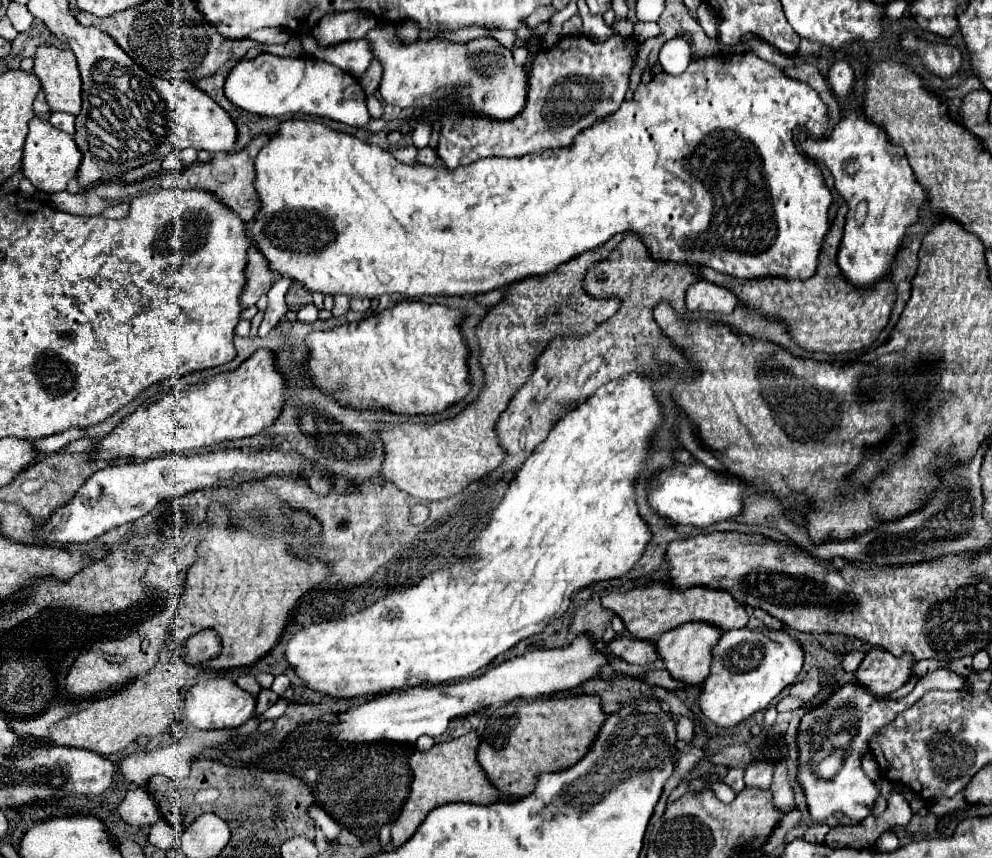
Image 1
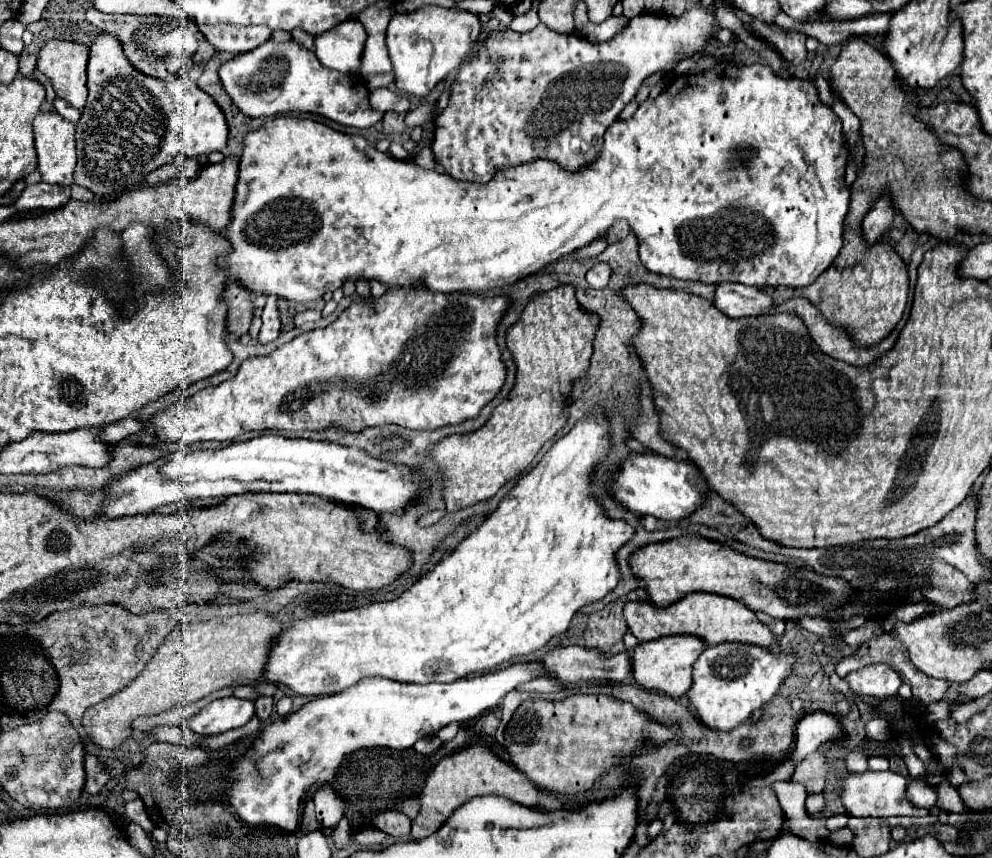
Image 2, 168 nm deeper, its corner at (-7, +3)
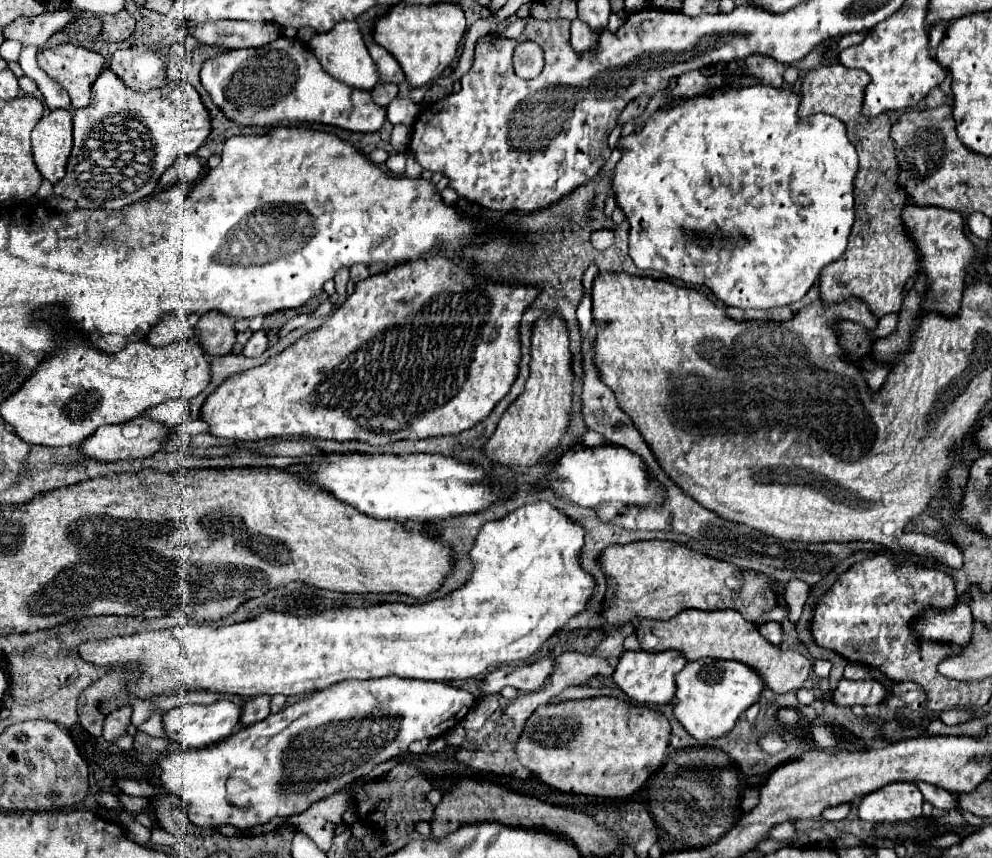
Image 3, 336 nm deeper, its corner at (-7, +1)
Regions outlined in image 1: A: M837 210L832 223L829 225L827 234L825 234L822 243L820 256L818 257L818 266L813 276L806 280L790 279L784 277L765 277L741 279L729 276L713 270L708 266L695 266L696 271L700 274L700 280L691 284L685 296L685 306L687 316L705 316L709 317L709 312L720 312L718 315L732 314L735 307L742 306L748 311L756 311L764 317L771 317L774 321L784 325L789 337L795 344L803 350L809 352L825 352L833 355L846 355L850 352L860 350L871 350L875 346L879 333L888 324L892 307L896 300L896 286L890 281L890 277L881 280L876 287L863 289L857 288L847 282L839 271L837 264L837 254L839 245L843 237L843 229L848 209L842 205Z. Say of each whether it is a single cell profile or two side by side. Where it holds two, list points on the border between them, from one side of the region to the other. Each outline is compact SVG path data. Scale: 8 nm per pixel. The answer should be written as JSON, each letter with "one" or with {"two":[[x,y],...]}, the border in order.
{"A":{"two":[[700,279],[706,279],[728,288],[738,304]]}}

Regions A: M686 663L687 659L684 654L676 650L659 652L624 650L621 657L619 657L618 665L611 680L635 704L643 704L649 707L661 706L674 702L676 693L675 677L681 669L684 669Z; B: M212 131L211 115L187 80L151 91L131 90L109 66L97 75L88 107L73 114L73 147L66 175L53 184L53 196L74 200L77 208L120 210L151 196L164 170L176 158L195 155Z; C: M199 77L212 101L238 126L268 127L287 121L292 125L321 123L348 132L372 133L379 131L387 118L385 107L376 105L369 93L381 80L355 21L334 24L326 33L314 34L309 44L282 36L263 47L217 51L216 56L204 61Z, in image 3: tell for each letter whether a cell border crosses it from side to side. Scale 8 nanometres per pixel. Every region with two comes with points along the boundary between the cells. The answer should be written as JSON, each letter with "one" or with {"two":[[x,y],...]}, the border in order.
{"A":"one","B":"one","C":{"two":[[309,44],[308,46],[313,56],[330,74],[342,82],[365,89],[368,92]]}}

